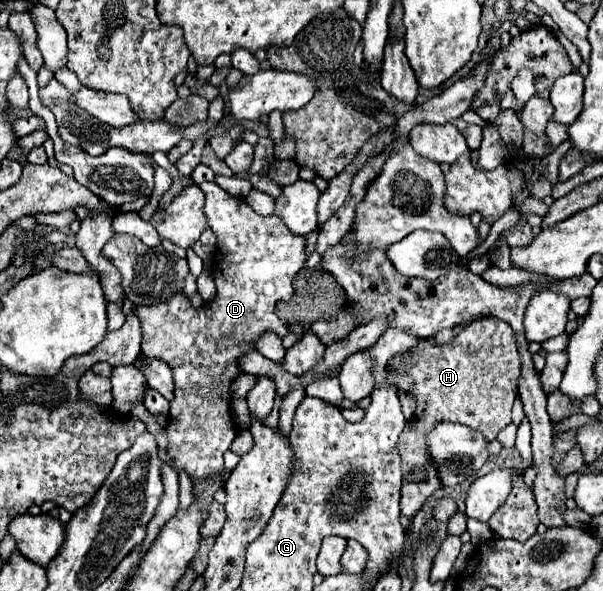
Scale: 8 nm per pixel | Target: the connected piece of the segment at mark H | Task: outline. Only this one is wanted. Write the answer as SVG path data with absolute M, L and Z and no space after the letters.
M488 316L472 322L452 340L452 344L436 346L428 340L422 340L412 348L414 354L416 350L420 356L408 374L416 380L412 394L418 400L418 408L398 438L398 454L402 458L400 510L408 518L414 518L426 498L432 496L426 434L438 422L452 420L470 424L470 420L476 420L476 430L480 430L488 440L494 440L498 432L510 424L510 410L518 394L520 378L520 358L514 332L510 324L498 318Z

